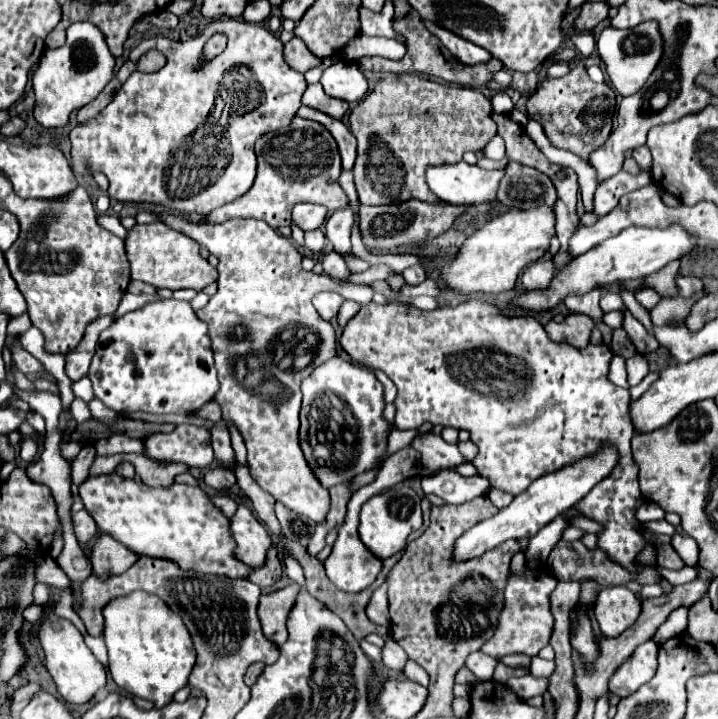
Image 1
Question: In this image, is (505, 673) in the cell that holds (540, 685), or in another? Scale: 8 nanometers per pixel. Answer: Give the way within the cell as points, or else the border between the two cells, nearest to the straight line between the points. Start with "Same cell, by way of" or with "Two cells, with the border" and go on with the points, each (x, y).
Two cells, with the border (506, 684), (507, 680), (509, 680), (509, 678), (512, 678), (513, 676), (522, 676), (530, 673)

